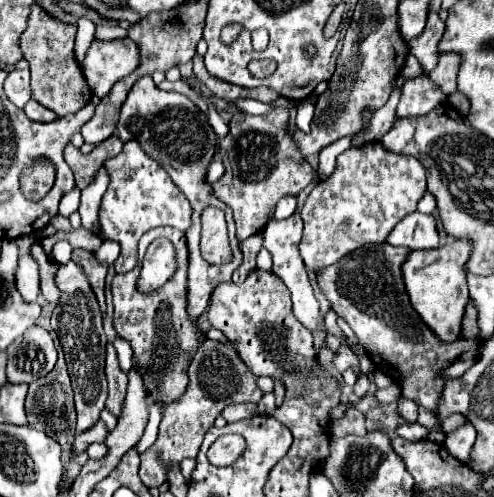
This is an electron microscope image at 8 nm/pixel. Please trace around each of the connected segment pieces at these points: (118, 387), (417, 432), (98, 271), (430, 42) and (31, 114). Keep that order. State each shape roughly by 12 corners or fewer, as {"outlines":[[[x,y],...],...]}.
{"outlines":[[[106,346],[107,408],[119,416],[127,374],[119,368],[117,352]],[[417,422],[397,427],[399,436],[412,442],[426,438],[429,429]],[[74,249],[72,260],[83,266],[89,284],[106,311],[107,264],[93,252]],[[431,10],[425,32],[407,42],[426,73],[439,59],[445,22]],[[29,100],[23,110],[35,122],[57,118],[39,102]]]}

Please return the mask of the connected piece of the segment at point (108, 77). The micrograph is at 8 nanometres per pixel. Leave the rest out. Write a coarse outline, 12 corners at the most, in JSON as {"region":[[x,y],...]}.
{"region":[[95,38],[83,74],[101,98],[139,66],[131,38]]}

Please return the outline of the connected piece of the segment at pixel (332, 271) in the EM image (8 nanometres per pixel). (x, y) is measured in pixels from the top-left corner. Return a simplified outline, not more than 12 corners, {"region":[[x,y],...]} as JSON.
{"region":[[367,244],[319,274],[405,398],[437,416],[443,344],[405,292],[409,248]]}

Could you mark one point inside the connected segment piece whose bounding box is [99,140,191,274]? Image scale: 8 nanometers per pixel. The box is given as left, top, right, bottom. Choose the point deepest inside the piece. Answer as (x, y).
(140, 196)

